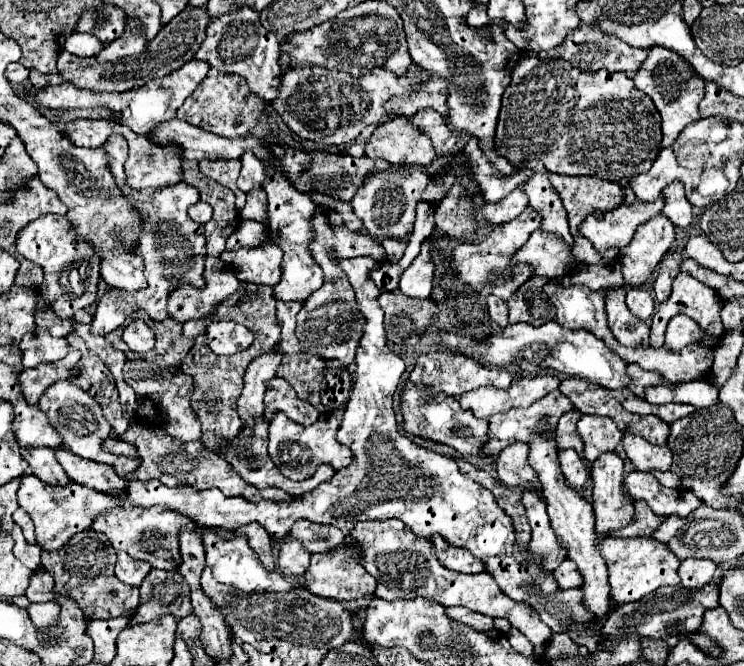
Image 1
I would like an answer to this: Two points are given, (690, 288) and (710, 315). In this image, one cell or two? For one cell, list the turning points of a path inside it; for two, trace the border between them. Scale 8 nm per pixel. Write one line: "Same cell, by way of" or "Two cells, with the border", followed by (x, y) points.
Same cell, by way of (700, 298)

